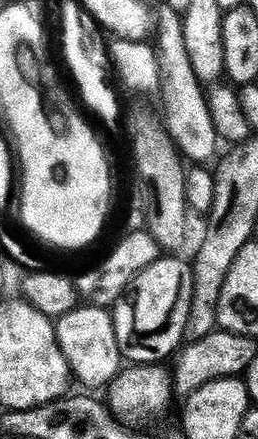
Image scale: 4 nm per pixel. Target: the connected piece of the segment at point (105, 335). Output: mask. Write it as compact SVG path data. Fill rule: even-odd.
M79 305L72 313L57 320L58 344L68 361L73 378L86 387L109 388L122 374L124 360L117 344L113 314L105 307Z

